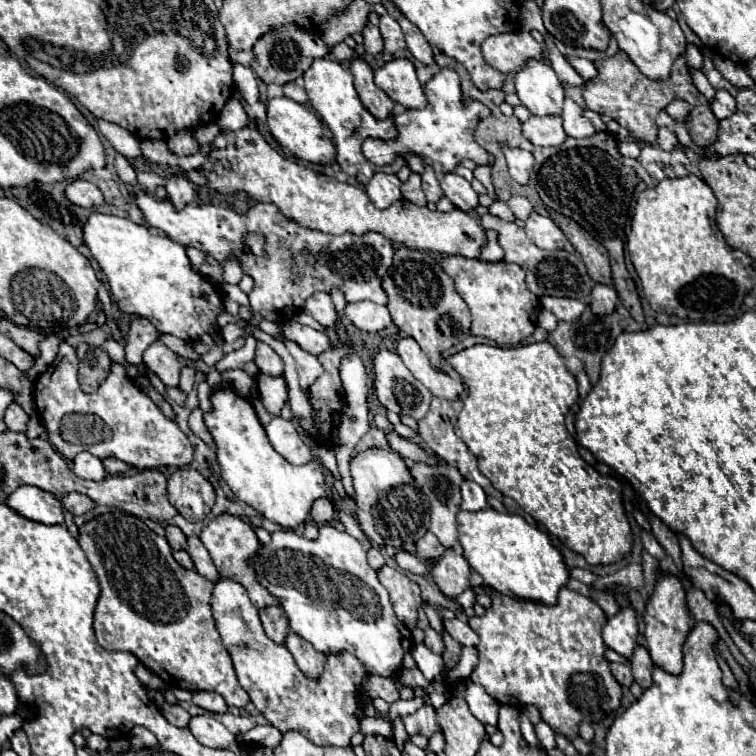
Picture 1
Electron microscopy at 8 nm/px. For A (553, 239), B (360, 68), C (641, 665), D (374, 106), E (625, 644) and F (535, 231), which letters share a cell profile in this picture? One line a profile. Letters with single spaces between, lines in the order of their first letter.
A F
B D
C
E

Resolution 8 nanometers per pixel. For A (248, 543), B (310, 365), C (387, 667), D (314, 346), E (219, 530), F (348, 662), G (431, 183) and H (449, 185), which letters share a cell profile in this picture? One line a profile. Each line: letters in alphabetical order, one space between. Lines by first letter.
A E
B
C
D
F
G
H

